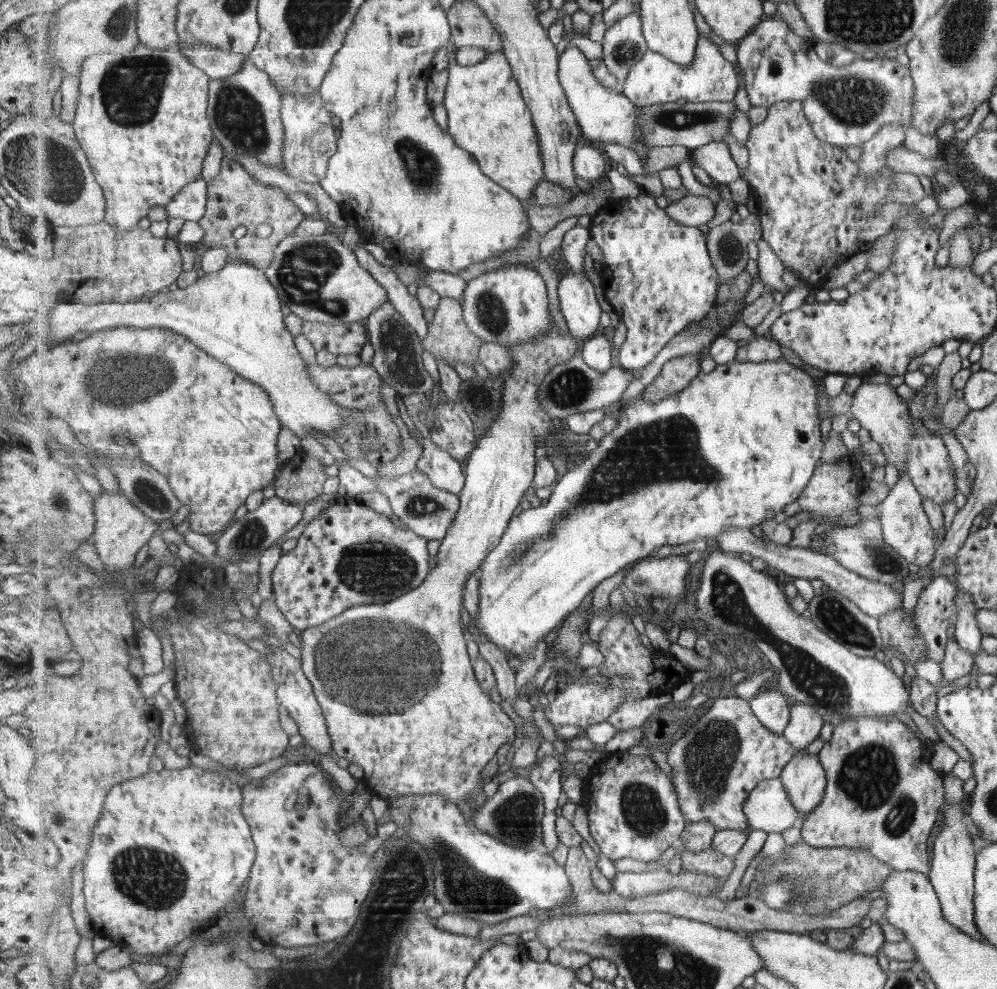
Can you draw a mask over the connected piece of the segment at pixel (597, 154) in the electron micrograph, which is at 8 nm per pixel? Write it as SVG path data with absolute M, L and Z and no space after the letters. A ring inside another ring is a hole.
M583 146L577 149L574 159L574 172L581 185L587 187L591 182L601 181L607 170L605 154L597 148Z

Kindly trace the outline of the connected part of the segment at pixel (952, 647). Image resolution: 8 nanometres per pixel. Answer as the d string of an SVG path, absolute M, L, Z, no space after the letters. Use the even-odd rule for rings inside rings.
M951 632L951 637L947 638L947 643L945 643L943 659L939 662L941 680L939 680L935 689L943 688L953 680L965 676L971 670L972 662L973 655L959 649L959 645L955 642Z

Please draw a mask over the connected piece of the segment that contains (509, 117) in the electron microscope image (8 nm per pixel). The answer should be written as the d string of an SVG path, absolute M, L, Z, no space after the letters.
M504 48L489 54L483 62L473 66L461 66L453 60L449 70L451 70L451 78L447 82L443 102L448 111L448 132L454 137L455 143L469 150L487 177L498 181L503 188L514 193L523 202L531 201L538 184L546 179L543 152L534 117L522 96L522 88L515 78L514 69Z

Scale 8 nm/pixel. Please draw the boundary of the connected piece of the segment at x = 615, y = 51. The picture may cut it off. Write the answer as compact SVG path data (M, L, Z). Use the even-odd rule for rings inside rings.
M633 12L616 22L607 29L601 44L603 62L623 85L631 69L649 49L642 27L642 15Z

